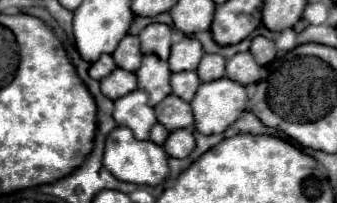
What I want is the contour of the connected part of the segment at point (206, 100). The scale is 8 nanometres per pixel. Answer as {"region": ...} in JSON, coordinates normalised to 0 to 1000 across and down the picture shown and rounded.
{"region":[[[674,379],[596,409],[567,527],[579,576],[579,635],[602,665],[662,655],[685,606],[697,606],[727,537],[733,458],[703,399],[674,399]]]}

